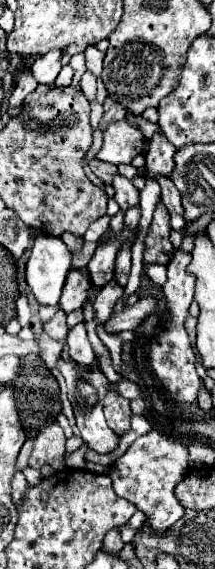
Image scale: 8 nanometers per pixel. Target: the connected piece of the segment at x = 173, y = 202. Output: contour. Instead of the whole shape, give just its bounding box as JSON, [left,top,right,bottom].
[157,177,185,231]

